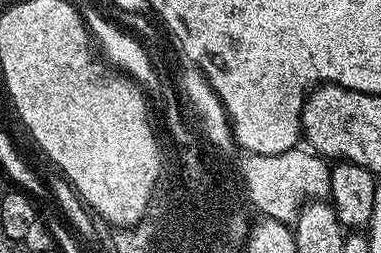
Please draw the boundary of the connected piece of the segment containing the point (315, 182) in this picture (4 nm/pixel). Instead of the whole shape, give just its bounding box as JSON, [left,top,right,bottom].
[240,147,331,225]

